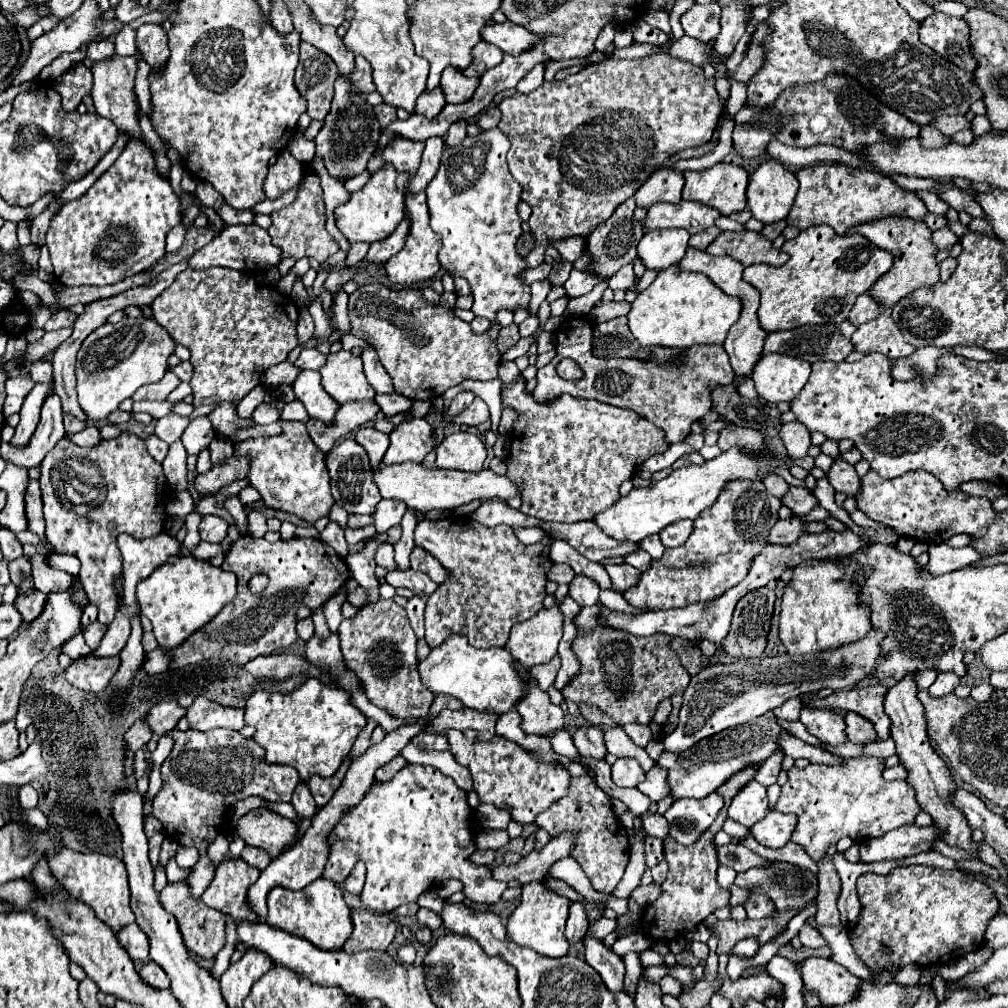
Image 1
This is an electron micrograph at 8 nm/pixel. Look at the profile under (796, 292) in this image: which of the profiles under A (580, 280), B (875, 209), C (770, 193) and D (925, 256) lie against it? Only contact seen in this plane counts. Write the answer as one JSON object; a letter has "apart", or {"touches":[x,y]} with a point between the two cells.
{"A":"apart","B":{"touches":[826,225]},"C":"apart","D":{"touches":[880,249]}}

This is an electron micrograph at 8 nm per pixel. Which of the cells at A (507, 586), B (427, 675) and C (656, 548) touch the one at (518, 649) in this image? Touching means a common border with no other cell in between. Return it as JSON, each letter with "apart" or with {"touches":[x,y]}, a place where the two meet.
{"A":{"touches":[520,622]},"B":{"touches":[509,653]},"C":"apart"}

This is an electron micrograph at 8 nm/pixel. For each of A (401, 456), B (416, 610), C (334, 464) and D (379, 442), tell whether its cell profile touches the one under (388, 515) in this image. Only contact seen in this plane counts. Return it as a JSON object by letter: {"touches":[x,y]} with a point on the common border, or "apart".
{"A":"apart","B":"apart","C":{"touches":[376,506]},"D":"apart"}

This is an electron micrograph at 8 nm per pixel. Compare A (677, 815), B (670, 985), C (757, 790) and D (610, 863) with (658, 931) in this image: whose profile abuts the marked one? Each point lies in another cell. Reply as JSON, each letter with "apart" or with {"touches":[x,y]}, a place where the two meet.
{"A":{"touches":[706,830]},"B":"apart","C":{"touches":[736,793]},"D":"apart"}

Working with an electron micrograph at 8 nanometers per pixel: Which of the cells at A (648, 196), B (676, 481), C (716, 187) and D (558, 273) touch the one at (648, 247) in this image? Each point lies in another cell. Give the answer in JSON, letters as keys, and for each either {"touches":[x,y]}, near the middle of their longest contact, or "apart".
{"A":"apart","B":"apart","C":"apart","D":"apart"}

